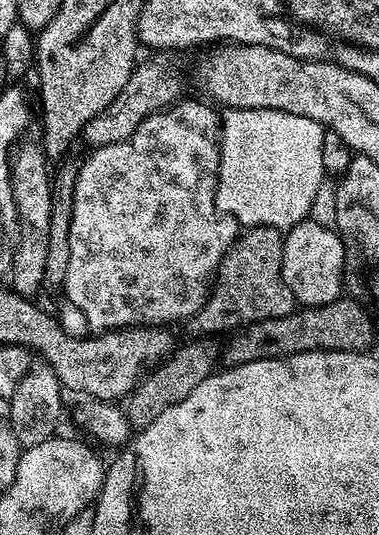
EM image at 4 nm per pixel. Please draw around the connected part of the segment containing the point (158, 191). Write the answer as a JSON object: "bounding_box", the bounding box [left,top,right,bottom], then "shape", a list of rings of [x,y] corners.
{"bounding_box":[62,101,238,331],"shape":[[[177,101],[167,110],[160,110],[157,114],[152,114],[149,118],[142,120],[135,132],[126,140],[118,144],[110,144],[106,148],[92,150],[81,164],[77,186],[74,188],[73,218],[70,220],[70,264],[62,293],[72,301],[71,309],[82,312],[84,322],[92,325],[93,331],[122,330],[129,326],[167,327],[168,322],[176,322],[179,318],[191,319],[192,315],[197,314],[204,306],[204,299],[210,293],[210,283],[213,281],[216,269],[220,267],[224,253],[238,237],[236,218],[218,212],[216,204],[216,185],[220,179],[221,115],[215,114],[211,110],[213,107],[207,101],[204,101],[205,103],[182,101]]]}

